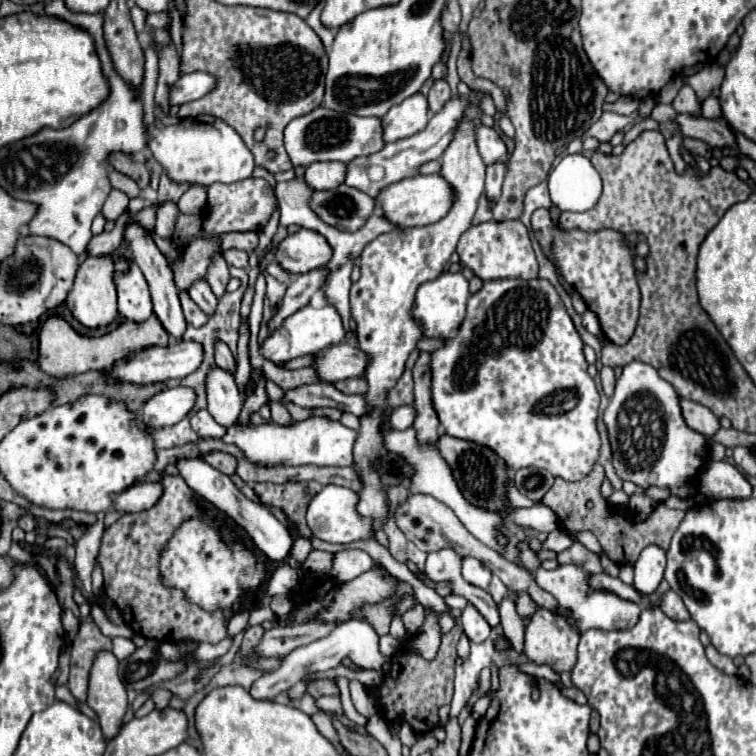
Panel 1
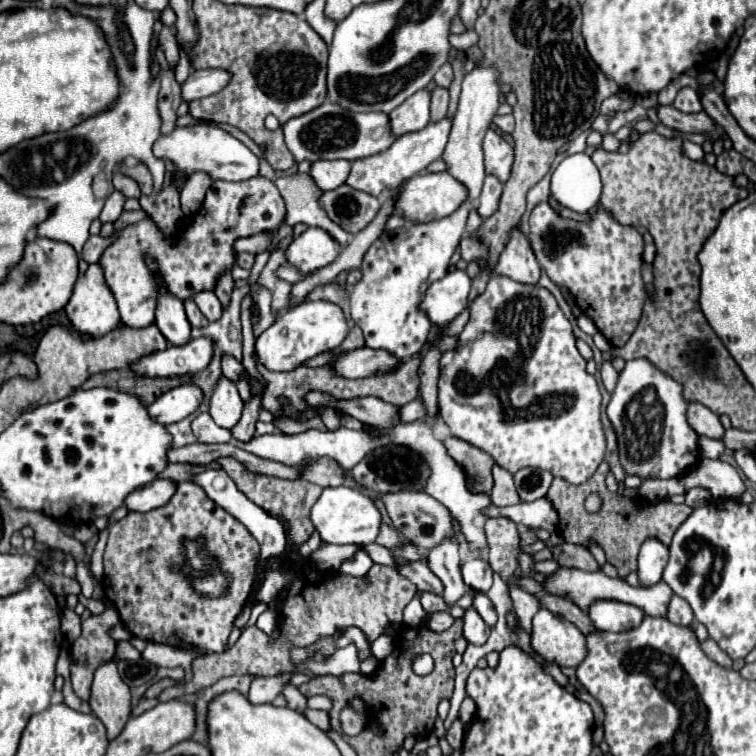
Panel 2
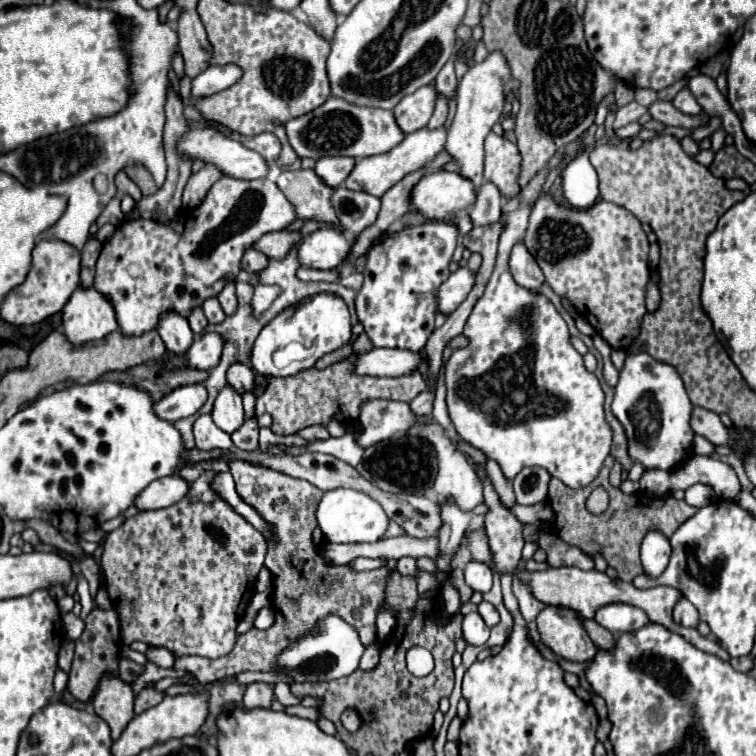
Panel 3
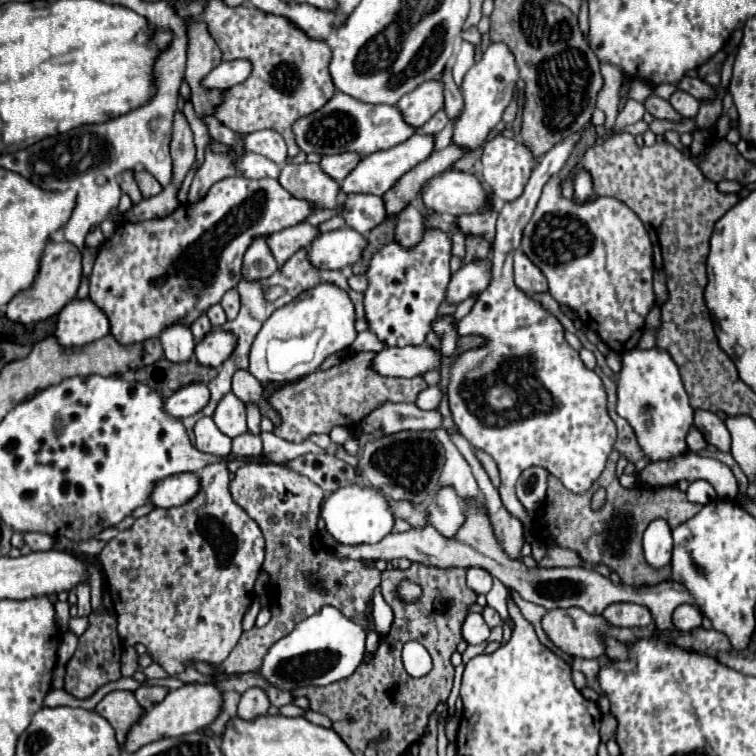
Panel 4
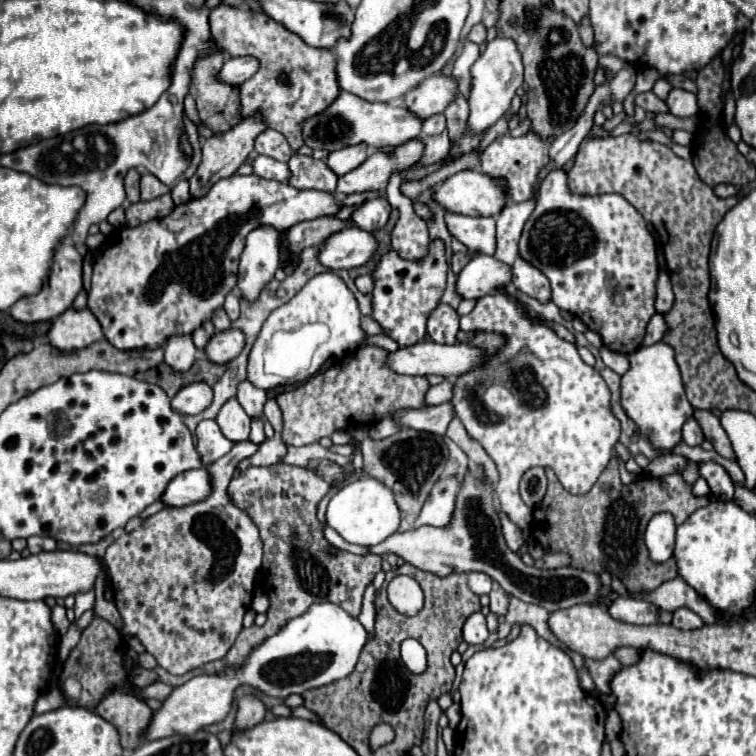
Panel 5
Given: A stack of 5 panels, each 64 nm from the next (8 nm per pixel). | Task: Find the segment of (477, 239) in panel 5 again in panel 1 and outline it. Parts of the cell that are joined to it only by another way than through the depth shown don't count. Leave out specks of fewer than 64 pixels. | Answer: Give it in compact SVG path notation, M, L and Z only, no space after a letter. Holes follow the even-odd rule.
M492 164L492 166L486 168L484 194L486 194L490 206L496 204L496 198L498 198L500 192L502 192L504 172L506 172L506 164Z

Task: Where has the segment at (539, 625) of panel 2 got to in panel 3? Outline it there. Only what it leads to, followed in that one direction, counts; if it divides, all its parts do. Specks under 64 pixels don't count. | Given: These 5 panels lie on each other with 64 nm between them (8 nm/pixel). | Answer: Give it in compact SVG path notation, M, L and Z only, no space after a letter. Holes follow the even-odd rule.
M544 608L538 614L538 630L542 642L558 656L574 662L592 660L598 652L596 644L584 630L584 620L570 608Z

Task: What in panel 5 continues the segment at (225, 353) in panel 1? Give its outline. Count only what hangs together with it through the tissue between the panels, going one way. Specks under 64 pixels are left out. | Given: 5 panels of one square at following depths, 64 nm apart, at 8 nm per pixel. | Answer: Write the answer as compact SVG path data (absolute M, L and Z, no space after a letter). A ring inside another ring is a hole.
M248 380L240 382L238 386L238 402L242 404L244 412L250 416L250 418L258 418L258 420L264 420L264 404L268 400L266 392L256 388L254 384L248 384Z

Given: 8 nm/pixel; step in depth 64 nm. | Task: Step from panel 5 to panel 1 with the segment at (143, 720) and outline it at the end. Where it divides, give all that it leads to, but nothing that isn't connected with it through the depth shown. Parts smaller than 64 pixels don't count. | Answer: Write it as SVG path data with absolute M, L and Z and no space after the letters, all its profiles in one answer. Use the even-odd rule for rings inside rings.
M100 652L96 656L86 704L96 712L104 736L112 740L120 732L128 710L128 694L118 678L118 660L112 652Z

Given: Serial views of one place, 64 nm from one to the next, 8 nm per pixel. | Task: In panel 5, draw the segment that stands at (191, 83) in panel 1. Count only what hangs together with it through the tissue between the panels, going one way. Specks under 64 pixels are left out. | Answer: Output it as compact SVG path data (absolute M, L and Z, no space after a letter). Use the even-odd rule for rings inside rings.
M238 56L238 58L228 58L222 66L222 70L218 72L218 80L224 80L228 84L236 84L240 86L242 82L246 82L248 78L252 78L258 72L258 58L254 56Z

